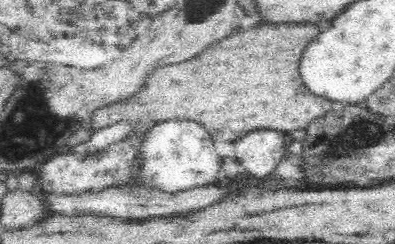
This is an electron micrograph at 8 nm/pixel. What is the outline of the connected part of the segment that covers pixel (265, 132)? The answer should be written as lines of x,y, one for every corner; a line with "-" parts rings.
256,129
246,136
236,139
233,144
236,159
242,172
250,172
256,178
262,178
285,160
290,146
286,133
273,129

